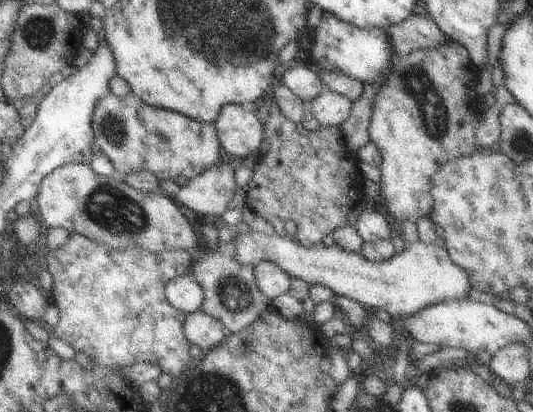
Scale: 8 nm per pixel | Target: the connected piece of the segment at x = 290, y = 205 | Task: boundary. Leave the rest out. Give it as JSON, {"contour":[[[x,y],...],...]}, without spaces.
{"contour":[[[271,102],[269,119],[263,125],[264,141],[269,144],[269,151],[262,154],[261,161],[252,169],[253,175],[246,191],[246,207],[257,211],[259,215],[273,225],[280,236],[289,236],[285,230],[287,221],[295,223],[296,231],[293,239],[310,248],[323,243],[327,235],[348,225],[349,212],[363,202],[365,178],[358,168],[358,160],[348,149],[343,139],[340,126],[319,126],[308,130],[302,122],[291,121],[280,107]]]}

